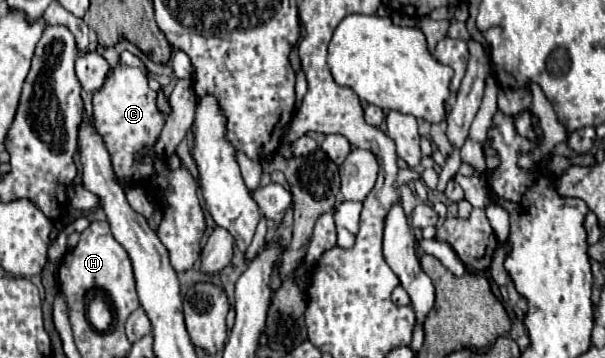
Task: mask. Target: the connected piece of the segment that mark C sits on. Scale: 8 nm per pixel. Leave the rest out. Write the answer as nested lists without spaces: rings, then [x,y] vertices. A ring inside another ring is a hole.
[[[123,51],[119,61],[121,63],[107,73],[103,87],[93,93],[95,125],[105,139],[117,181],[123,187],[143,181],[145,189],[151,191],[157,203],[163,207],[163,219],[157,229],[157,235],[169,251],[173,269],[181,273],[191,269],[197,261],[201,253],[201,237],[207,229],[197,195],[199,185],[187,167],[169,169],[167,161],[161,155],[141,155],[143,149],[155,147],[155,143],[159,141],[161,129],[165,125],[165,115],[157,109],[157,93],[151,91],[147,83],[147,67],[143,65],[143,61],[129,51]]]

